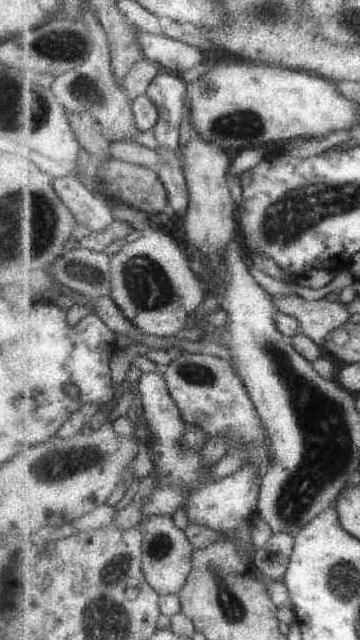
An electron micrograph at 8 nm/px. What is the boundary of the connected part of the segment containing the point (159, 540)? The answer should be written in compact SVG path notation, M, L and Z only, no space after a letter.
M158 514L147 516L139 525L143 530L143 568L148 581L162 594L178 594L195 568L195 545L187 531L182 531L172 516Z

